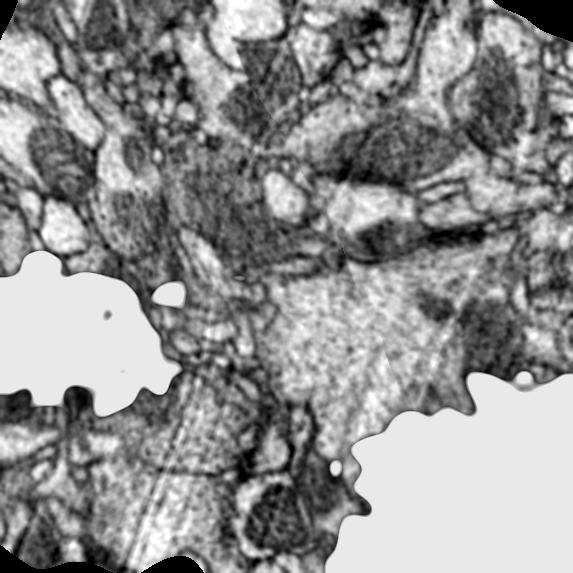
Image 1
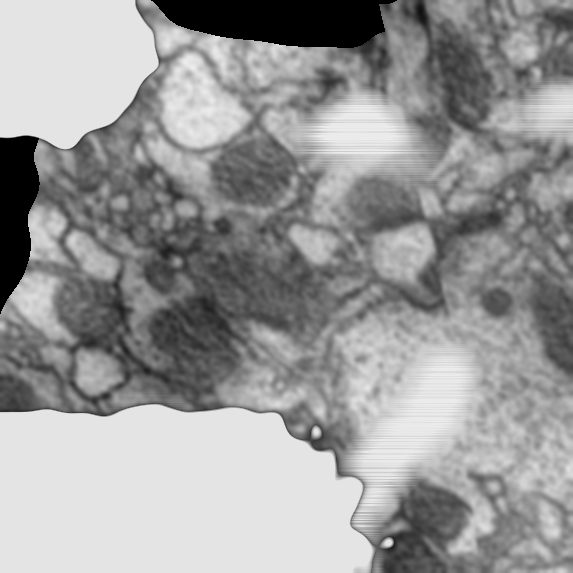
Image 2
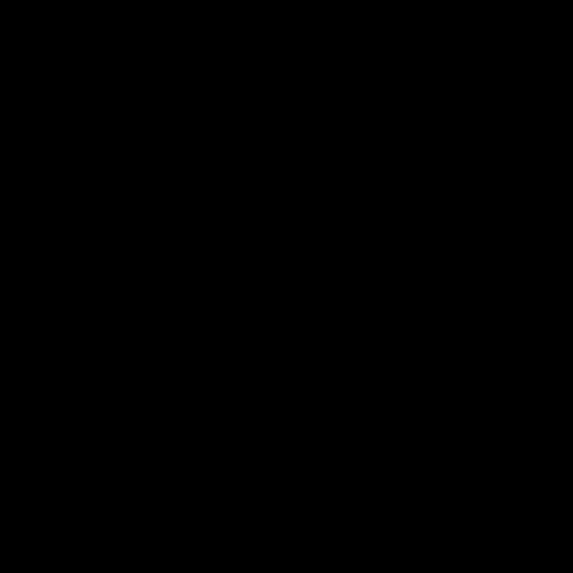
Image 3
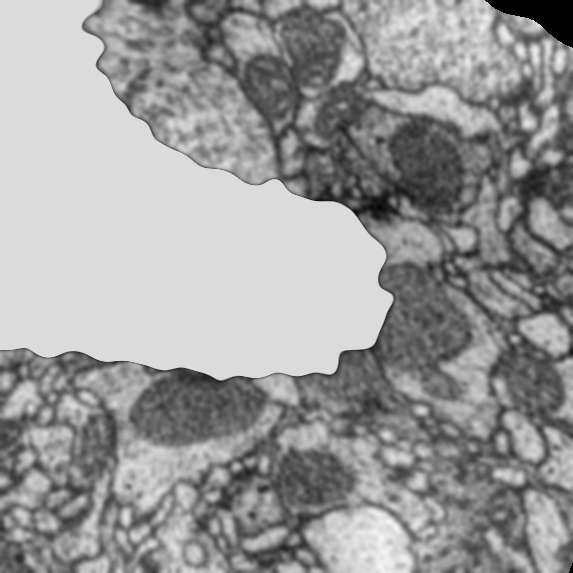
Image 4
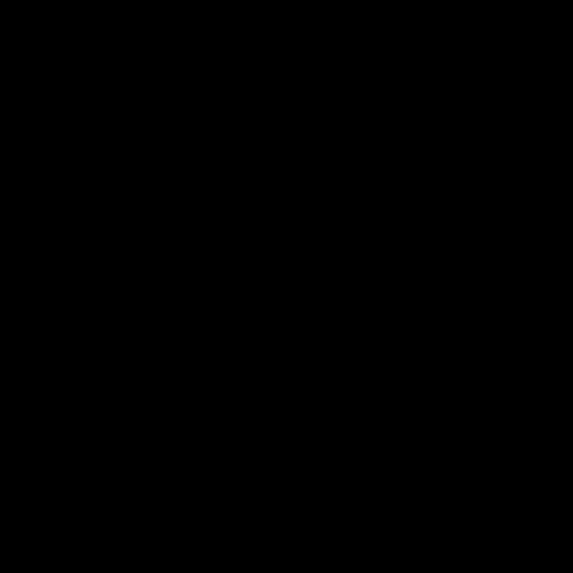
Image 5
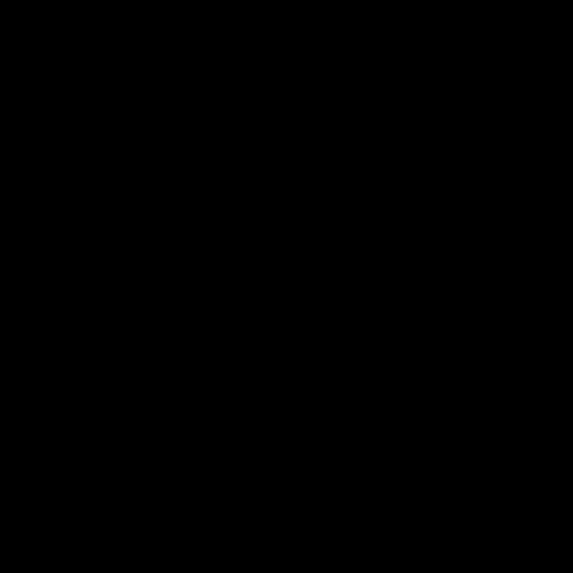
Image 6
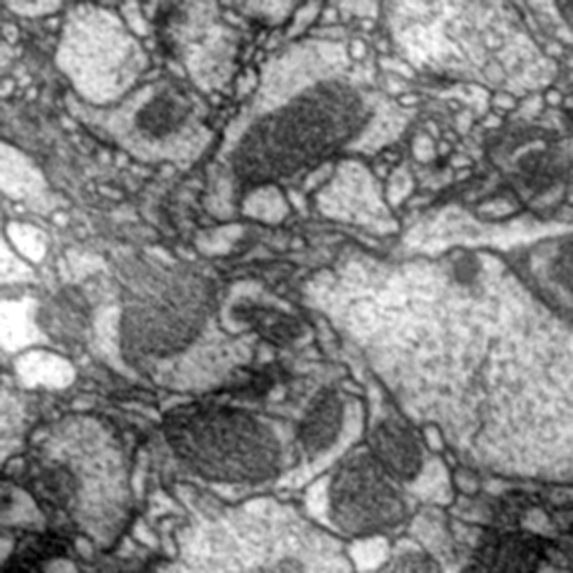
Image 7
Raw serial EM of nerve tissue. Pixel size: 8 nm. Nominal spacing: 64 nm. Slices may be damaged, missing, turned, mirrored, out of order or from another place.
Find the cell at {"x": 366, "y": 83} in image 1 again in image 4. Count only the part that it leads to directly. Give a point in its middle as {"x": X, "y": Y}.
{"x": 220, "y": 476}

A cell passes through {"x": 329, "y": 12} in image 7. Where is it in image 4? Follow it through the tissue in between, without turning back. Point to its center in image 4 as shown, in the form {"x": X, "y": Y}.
{"x": 125, "y": 517}

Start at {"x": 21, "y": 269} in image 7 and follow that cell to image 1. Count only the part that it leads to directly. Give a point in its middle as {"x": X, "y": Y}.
{"x": 19, "y": 58}

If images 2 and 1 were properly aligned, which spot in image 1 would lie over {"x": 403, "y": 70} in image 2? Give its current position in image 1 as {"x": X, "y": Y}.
{"x": 439, "y": 75}

